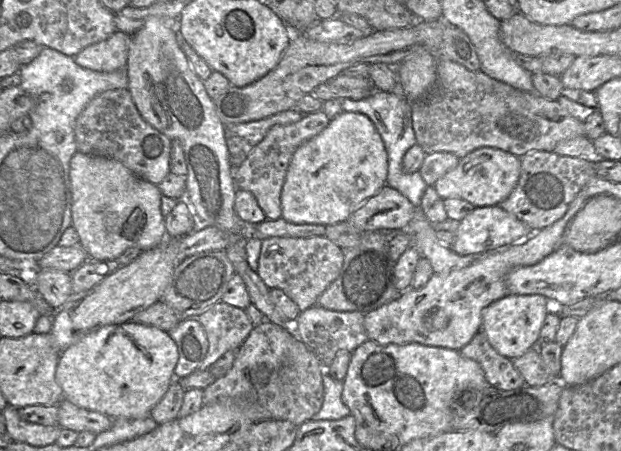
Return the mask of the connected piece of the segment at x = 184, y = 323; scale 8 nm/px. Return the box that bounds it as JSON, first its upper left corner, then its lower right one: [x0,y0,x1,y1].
[167,319,209,379]

